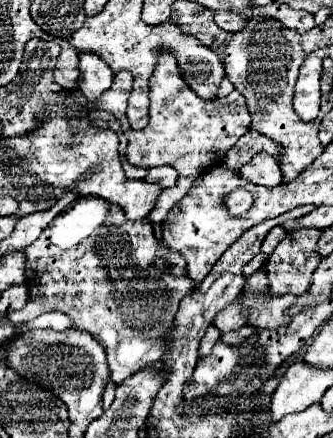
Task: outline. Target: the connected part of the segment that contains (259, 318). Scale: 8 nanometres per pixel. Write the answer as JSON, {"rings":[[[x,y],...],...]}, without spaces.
{"rings":[[[260,269],[247,279],[243,297],[241,297],[245,321],[259,329],[273,329],[279,325],[287,325],[289,317],[283,317],[283,313],[289,305],[295,303],[297,297],[295,295],[273,297],[268,294],[266,287],[265,289],[260,287],[260,284],[266,284],[266,282],[265,269]]]}

